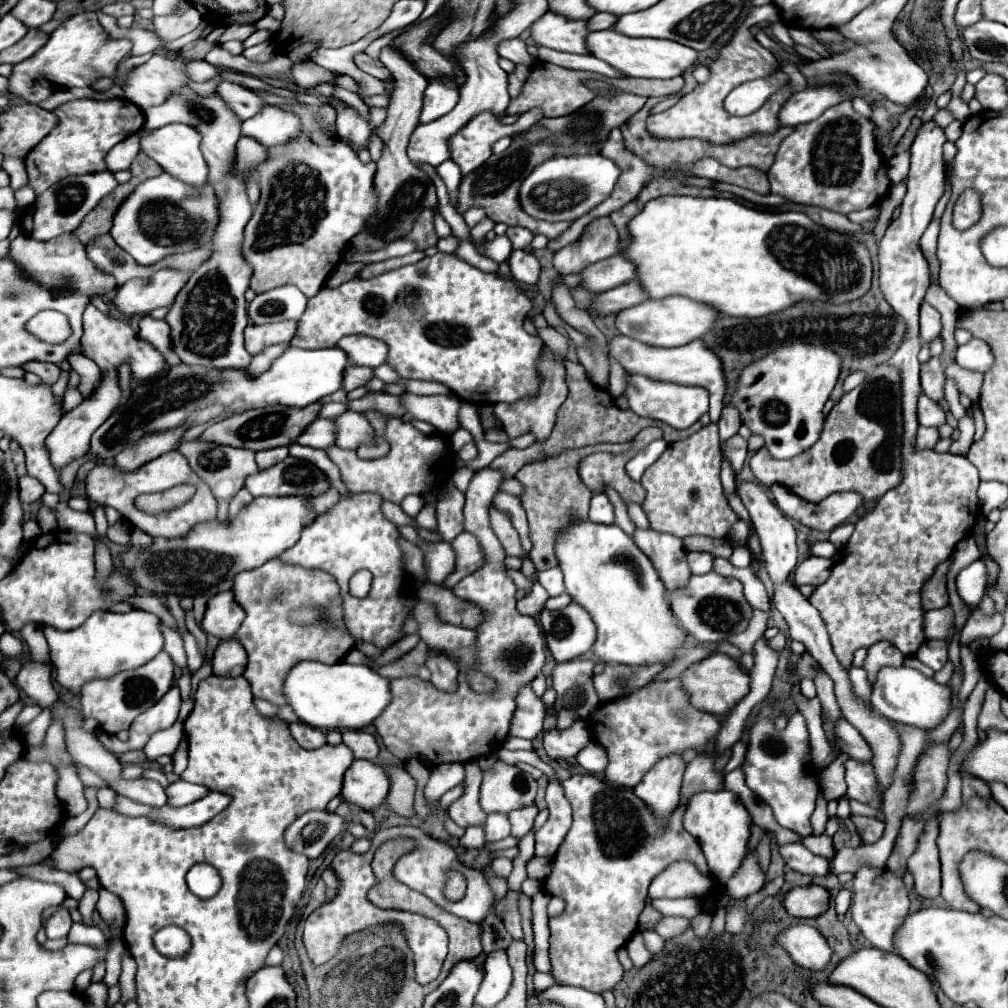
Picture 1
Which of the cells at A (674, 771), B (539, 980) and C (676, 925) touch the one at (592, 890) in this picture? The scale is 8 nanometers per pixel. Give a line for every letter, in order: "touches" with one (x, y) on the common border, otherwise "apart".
A: touches (651, 808)
B: touches (553, 978)
C: touches (658, 922)

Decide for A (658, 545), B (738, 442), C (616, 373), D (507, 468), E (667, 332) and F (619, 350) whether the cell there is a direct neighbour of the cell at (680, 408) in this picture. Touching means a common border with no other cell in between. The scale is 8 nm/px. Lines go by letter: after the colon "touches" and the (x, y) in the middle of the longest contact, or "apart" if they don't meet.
A: apart
B: apart
C: touches (625, 383)
D: touches (660, 421)
E: apart
F: touches (675, 382)

